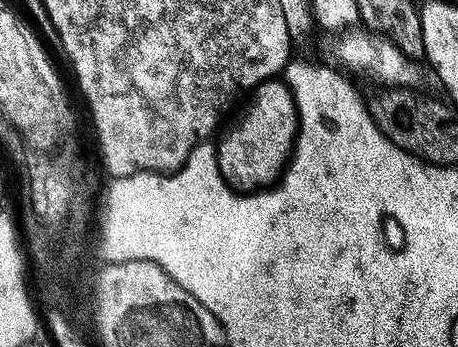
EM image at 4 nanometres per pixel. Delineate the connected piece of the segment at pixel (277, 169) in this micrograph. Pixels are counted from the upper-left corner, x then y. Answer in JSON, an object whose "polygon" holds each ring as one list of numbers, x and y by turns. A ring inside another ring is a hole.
{"polygon":[[284,79,264,80,248,93,245,105,237,112,237,117,220,133,221,141,216,141,217,165,228,184,237,190,260,190,272,185,285,170,297,143,297,107,293,101,293,92]]}

